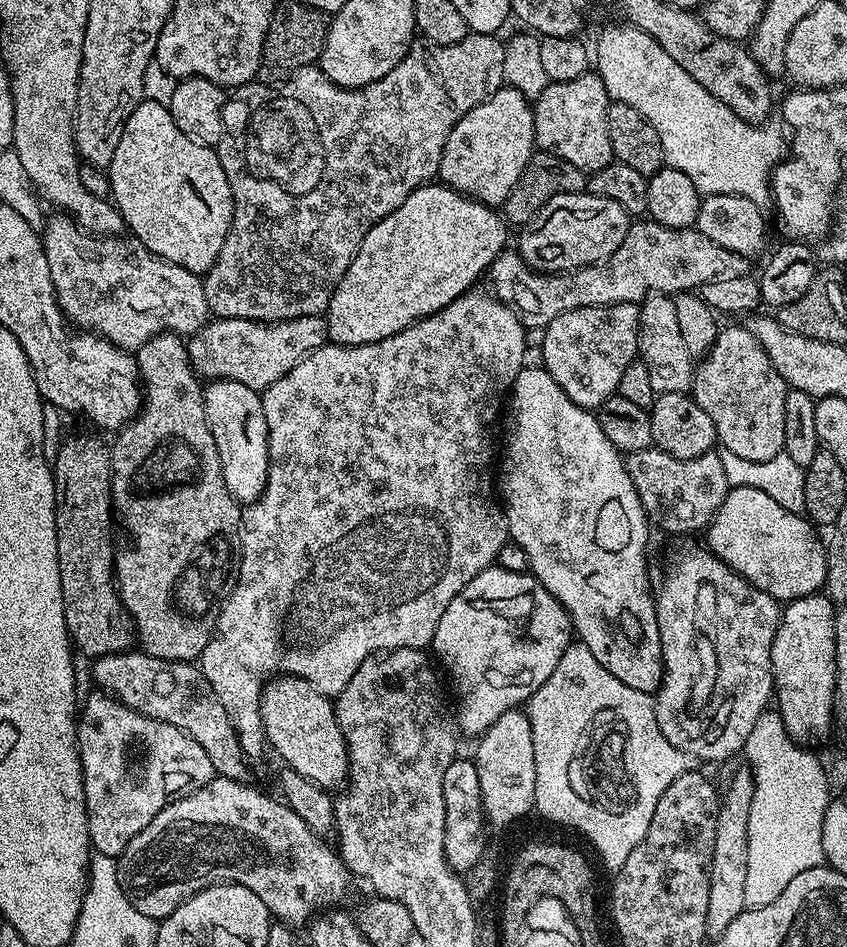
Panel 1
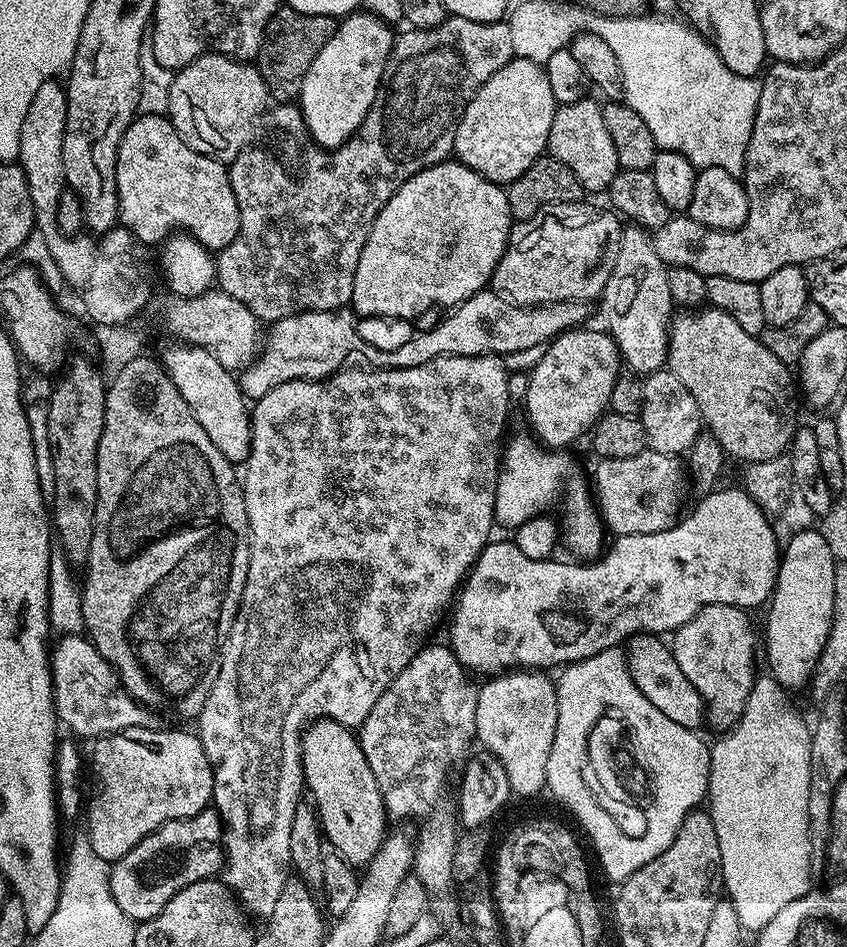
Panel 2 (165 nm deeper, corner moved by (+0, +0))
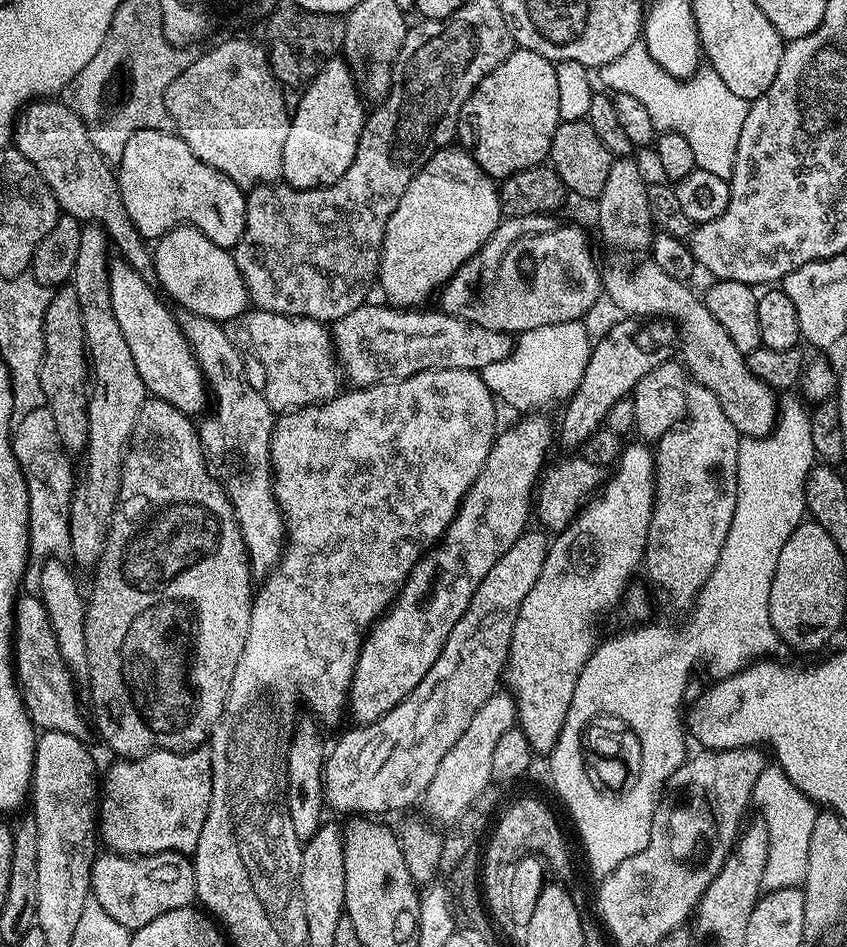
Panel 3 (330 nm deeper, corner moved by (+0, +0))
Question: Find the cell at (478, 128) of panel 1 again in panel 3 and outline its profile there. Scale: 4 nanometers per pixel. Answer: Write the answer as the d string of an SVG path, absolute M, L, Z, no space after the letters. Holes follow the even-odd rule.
M517 47L466 98L456 123L455 139L459 147L474 158L474 162L483 164L484 173L493 178L513 176L518 170L535 168L548 160L548 151L554 138L554 130L561 124L558 114L558 74L556 64L534 54L534 50Z

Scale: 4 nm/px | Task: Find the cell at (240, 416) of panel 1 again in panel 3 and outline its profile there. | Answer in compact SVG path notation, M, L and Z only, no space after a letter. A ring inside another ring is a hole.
M123 258L113 259L109 263L108 281L114 318L118 318L118 327L126 337L126 346L130 346L134 366L138 366L138 374L142 374L145 389L155 399L170 402L170 406L174 406L185 416L199 417L209 407L210 393L207 384L204 383L204 375L196 356L186 342L174 312L172 316L157 289L148 288L149 281L146 277L135 272Z

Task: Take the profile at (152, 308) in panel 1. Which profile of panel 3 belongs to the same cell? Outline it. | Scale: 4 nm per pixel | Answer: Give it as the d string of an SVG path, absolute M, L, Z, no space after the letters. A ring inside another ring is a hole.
M249 310L235 321L234 328L235 343L249 357L252 355L264 371L262 391L273 413L283 414L308 408L311 404L324 404L341 391L342 372L332 347L332 334L321 321Z

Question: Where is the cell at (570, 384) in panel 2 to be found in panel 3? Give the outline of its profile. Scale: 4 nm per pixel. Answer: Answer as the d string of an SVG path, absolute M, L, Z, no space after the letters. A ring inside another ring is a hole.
M528 414L516 420L512 427L501 431L492 444L490 454L474 478L474 486L464 495L456 516L444 531L442 539L424 553L408 573L408 581L400 589L400 595L392 602L392 607L368 629L363 644L360 646L360 657L354 666L354 678L351 680L348 712L359 725L372 724L379 717L385 716L394 706L400 704L413 692L422 678L434 666L446 646L450 630L466 614L474 590L490 574L494 562L518 542L518 538L529 527L530 511L534 506L534 489L546 467L544 451L554 444L554 432L548 429L548 420L544 414Z

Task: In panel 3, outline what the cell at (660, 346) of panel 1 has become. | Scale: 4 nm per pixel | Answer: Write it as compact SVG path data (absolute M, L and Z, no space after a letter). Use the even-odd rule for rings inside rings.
M632 158L613 159L610 174L606 174L606 186L595 201L596 220L600 223L600 236L612 248L620 252L644 252L652 247L654 225L651 218L651 203L648 200L649 181L644 181L644 172Z

